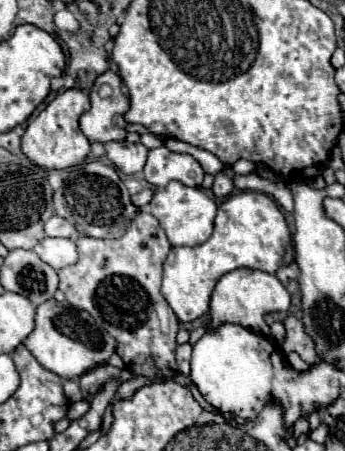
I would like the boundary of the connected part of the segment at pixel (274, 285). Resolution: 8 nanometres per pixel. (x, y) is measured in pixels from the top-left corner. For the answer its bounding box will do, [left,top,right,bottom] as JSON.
[210,269,290,335]

